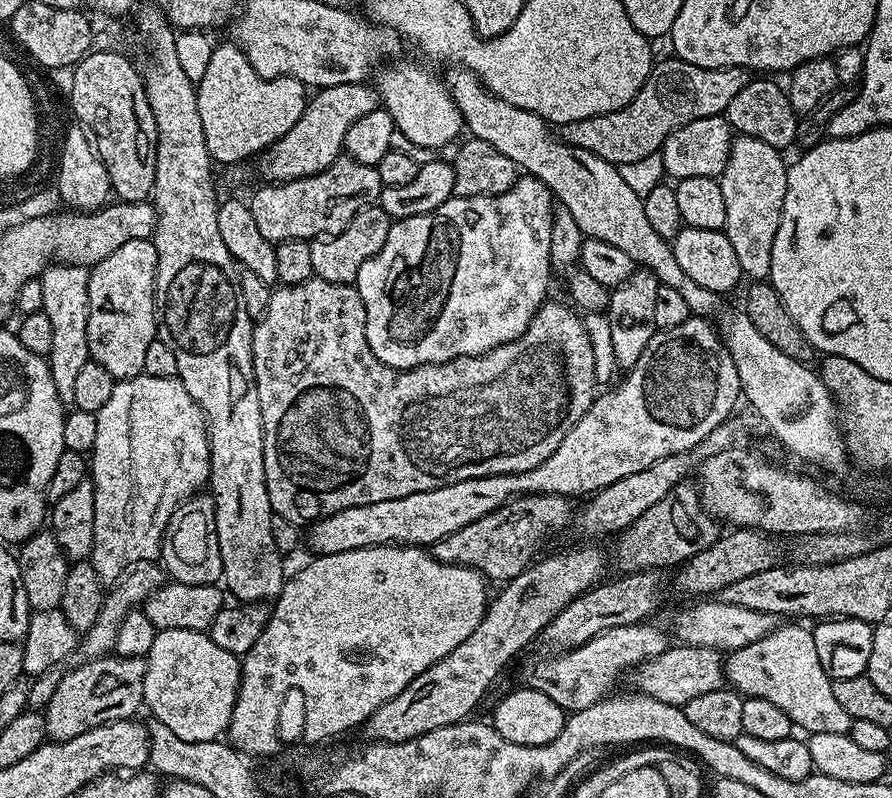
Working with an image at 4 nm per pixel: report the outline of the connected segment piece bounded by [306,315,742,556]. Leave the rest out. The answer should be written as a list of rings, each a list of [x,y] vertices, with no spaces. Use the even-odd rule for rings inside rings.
[[[689,315],[688,320],[682,322],[682,326],[655,332],[646,350],[642,350],[642,358],[638,358],[634,367],[627,369],[625,376],[628,377],[617,388],[609,387],[604,390],[609,392],[601,391],[597,395],[588,407],[588,412],[578,418],[566,438],[562,438],[558,450],[554,450],[554,454],[550,454],[550,458],[546,458],[542,466],[513,476],[487,476],[477,480],[454,482],[438,490],[426,490],[422,494],[410,494],[406,498],[390,502],[343,508],[315,521],[307,529],[306,544],[313,548],[316,556],[342,554],[346,550],[373,548],[379,544],[431,546],[449,536],[454,530],[470,526],[470,522],[498,510],[506,501],[518,496],[554,494],[569,498],[591,497],[600,489],[626,478],[626,474],[638,474],[638,470],[646,470],[646,466],[654,466],[654,462],[670,454],[682,454],[698,446],[698,442],[702,442],[706,434],[713,432],[722,421],[733,415],[736,399],[739,401],[742,396],[734,358],[720,339],[713,321],[703,316]]]

